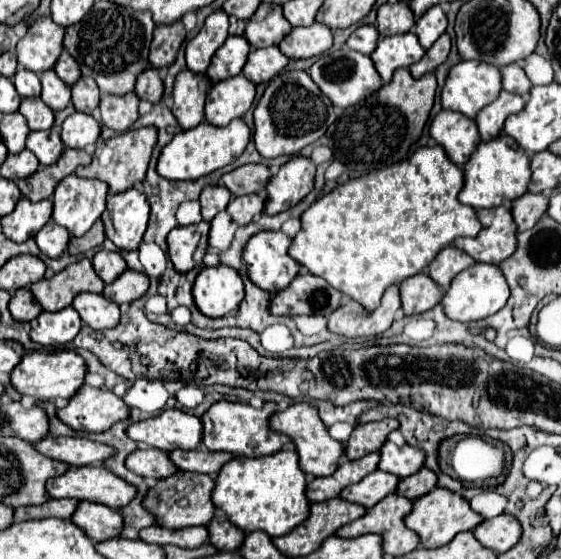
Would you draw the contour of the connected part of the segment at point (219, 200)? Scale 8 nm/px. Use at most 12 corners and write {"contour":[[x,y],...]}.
{"contour":[[221,184],[207,186],[199,198],[203,220],[227,208],[229,194]]}

